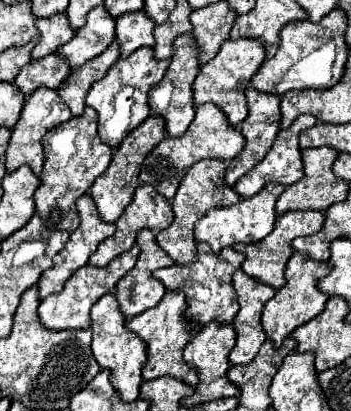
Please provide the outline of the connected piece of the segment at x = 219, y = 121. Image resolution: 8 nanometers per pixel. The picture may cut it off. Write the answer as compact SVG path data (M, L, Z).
M214 103L198 105L196 107L196 117L194 117L192 125L188 127L188 131L182 137L166 137L164 141L160 141L150 151L150 154L142 164L140 181L151 184L166 199L172 199L176 195L176 187L180 185L180 181L184 179L186 171L194 163L198 163L202 159L222 159L222 161L230 161L230 159L234 159L242 151L244 141L246 139L240 133L240 129L238 127L232 127L228 123L228 119L220 111L220 107L216 107Z

